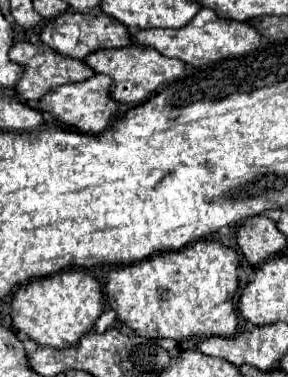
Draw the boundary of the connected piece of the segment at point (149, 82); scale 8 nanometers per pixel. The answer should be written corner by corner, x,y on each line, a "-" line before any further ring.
127,46
127,48
119,48
119,50
97,50
89,56
85,56
83,60
95,74
105,74
111,78
109,94
119,104
145,102
147,98
151,98
155,94
155,90
161,84
173,82
185,70
183,62
179,62
175,58
165,58
165,56
157,54
157,50
141,48
141,46

